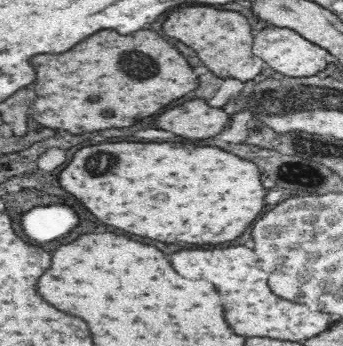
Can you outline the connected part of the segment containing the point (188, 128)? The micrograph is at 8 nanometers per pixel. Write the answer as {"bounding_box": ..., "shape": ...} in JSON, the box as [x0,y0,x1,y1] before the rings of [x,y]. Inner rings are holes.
{"bounding_box":[155,100,229,140],"shape":[[[205,100],[185,102],[161,116],[157,116],[155,124],[159,130],[175,132],[183,138],[203,140],[219,134],[229,122],[229,114],[223,108],[211,108]]]}

